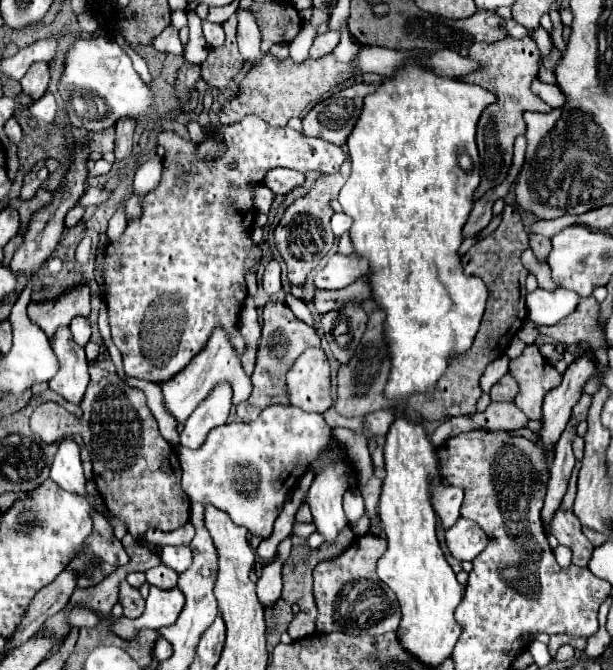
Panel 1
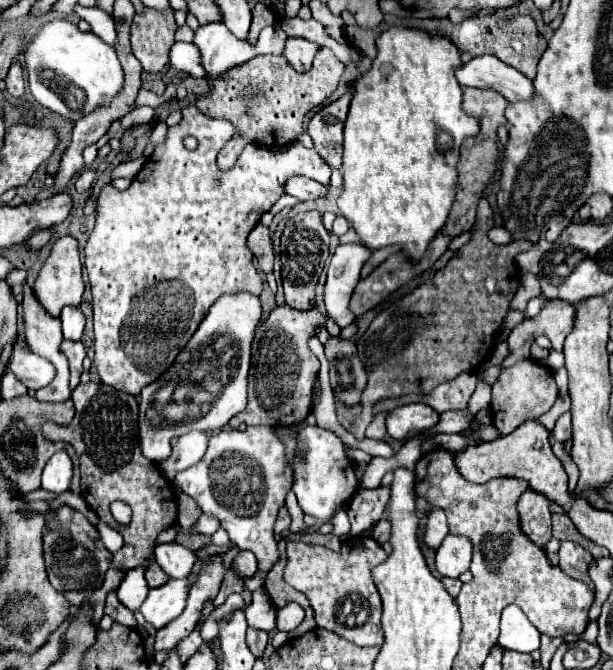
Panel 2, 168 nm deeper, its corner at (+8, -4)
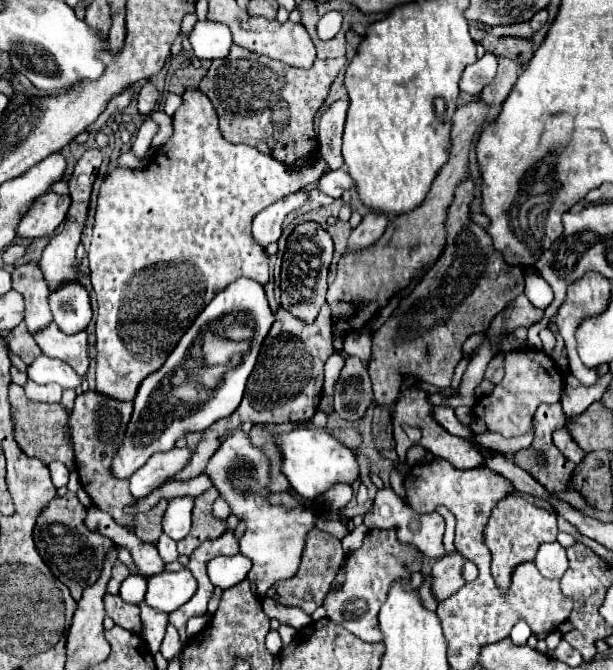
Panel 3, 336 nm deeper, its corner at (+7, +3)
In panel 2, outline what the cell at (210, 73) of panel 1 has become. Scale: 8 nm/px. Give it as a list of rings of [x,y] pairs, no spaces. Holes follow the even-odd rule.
[[[256,2],[254,8],[252,8],[252,26],[250,26],[250,40],[252,40],[252,44],[256,44],[260,30],[264,26],[270,26],[270,24],[276,24],[276,16],[272,14],[272,10],[266,4]]]

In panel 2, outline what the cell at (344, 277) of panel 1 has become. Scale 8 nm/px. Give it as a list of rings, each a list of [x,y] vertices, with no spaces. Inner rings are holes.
[[[356,242],[340,244],[332,256],[328,280],[324,286],[324,302],[328,316],[340,328],[346,328],[356,320],[356,316],[348,308],[348,302],[354,292],[354,286],[360,280],[360,270],[364,262],[370,258],[370,254],[370,248],[362,246],[362,242]]]

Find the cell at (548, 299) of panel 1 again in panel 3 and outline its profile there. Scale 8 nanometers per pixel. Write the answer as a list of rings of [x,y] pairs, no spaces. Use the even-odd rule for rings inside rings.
[[[533,267],[525,269],[525,295],[537,309],[547,309],[553,299],[551,285]]]

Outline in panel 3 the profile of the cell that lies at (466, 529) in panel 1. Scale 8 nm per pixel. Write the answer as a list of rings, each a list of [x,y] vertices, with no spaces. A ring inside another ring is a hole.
[[[459,551],[447,553],[439,561],[435,561],[431,577],[433,577],[433,593],[435,593],[437,601],[447,599],[459,587],[463,587],[463,583],[465,583],[463,565],[465,565],[465,561],[467,559],[463,559],[463,555]]]

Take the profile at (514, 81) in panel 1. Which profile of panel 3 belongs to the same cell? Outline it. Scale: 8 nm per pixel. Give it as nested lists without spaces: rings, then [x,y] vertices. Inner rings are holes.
[[[483,99],[459,105],[455,111],[455,123],[451,131],[449,161],[435,177],[435,183],[431,185],[431,191],[427,193],[427,199],[421,203],[421,207],[409,211],[407,215],[399,215],[399,219],[393,219],[373,247],[367,247],[355,255],[345,253],[341,257],[337,265],[337,277],[327,291],[327,303],[331,303],[333,333],[359,329],[363,323],[371,319],[375,311],[385,307],[389,299],[397,295],[419,273],[419,269],[425,263],[435,261],[441,255],[447,241],[447,209],[453,203],[457,185],[469,177],[469,149],[473,145],[475,135],[481,133],[485,125],[487,113],[489,105]]]

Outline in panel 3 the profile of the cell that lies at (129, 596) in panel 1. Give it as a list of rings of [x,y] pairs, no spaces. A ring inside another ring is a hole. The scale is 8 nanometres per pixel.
[[[105,595],[105,613],[115,621],[115,625],[139,633],[141,619],[139,619],[139,607],[125,603],[119,595]]]

